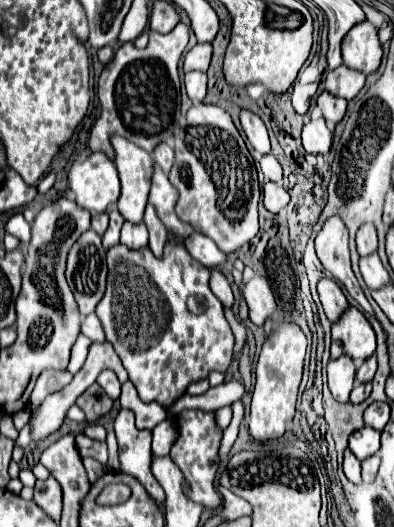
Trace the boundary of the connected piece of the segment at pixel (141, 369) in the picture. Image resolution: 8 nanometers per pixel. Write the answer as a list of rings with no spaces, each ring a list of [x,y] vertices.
[[[170,236],[162,258],[156,258],[148,246],[132,250],[124,248],[124,244],[116,244],[114,248],[108,248],[106,262],[108,288],[104,298],[96,306],[96,316],[102,322],[106,340],[114,346],[144,402],[158,402],[160,406],[168,408],[186,392],[188,384],[208,378],[208,374],[214,370],[226,372],[232,362],[234,346],[230,324],[224,316],[222,304],[216,300],[208,286],[210,270],[194,260],[180,240]]]

